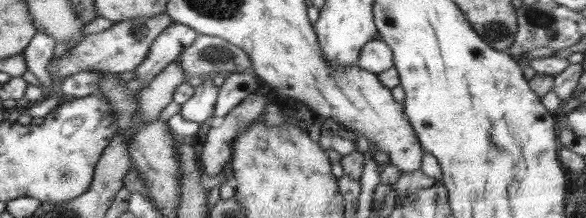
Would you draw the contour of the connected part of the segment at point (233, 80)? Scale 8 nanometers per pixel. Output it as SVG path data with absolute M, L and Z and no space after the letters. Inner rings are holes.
M253 71L234 72L219 86L213 117L225 117L248 94L257 91L259 79Z

